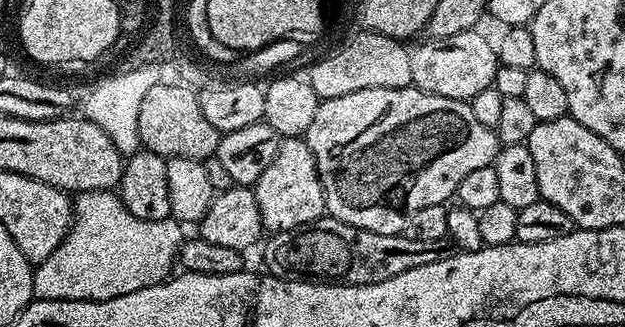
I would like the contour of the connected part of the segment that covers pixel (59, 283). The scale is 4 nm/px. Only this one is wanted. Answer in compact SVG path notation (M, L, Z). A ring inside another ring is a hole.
M88 191L73 198L74 224L68 235L48 255L48 259L37 262L34 269L34 295L40 301L103 301L116 299L120 295L132 295L144 287L158 285L171 276L178 259L178 249L184 240L183 226L165 217L159 221L136 219L124 207L122 198L114 191Z

